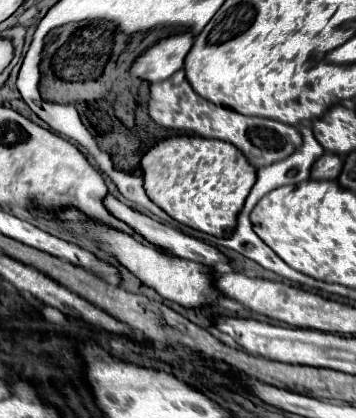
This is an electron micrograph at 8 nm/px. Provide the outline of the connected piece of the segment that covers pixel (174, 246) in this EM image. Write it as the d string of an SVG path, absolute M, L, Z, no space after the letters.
M114 195L104 197L104 207L108 209L108 213L112 213L112 217L126 223L144 241L148 241L150 245L156 245L176 257L200 261L204 265L216 265L216 263L228 261L218 249L214 249L214 247L206 245L204 241L198 241L190 235L184 235L182 231L178 231L174 227L162 225L160 221L156 221L144 213L130 209L128 205L120 203Z

